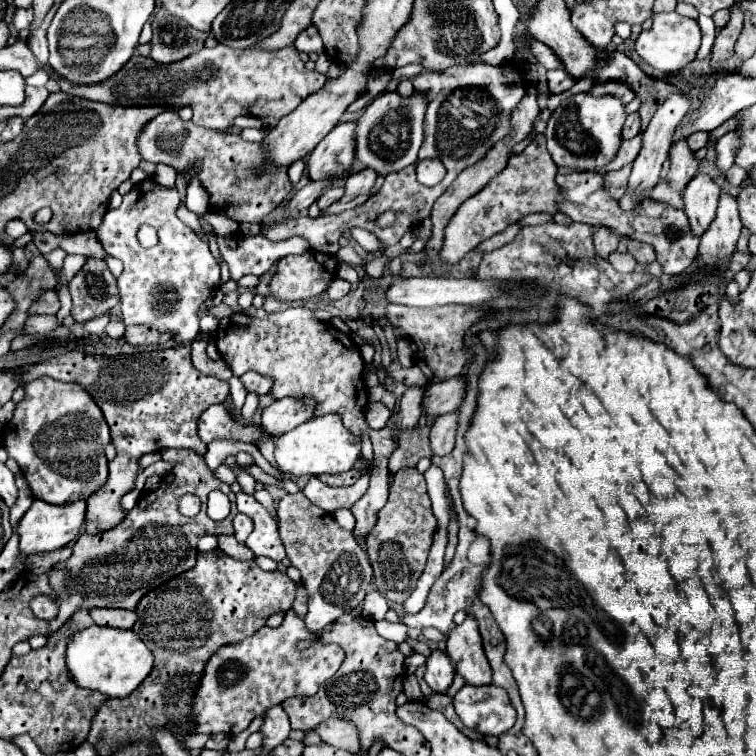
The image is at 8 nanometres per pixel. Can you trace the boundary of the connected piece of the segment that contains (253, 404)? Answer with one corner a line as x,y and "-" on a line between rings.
249,392
249,394
247,394
247,402
245,402
243,410
241,410
241,418
243,418
245,422
253,420
253,414
255,414
255,410
257,410
257,404
259,404
259,396
253,394
253,392

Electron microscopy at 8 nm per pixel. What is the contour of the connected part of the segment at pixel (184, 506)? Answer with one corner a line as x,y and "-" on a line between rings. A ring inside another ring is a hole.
185,494
179,502
179,510
183,516
195,516
195,512
201,510
201,500
197,500
195,494

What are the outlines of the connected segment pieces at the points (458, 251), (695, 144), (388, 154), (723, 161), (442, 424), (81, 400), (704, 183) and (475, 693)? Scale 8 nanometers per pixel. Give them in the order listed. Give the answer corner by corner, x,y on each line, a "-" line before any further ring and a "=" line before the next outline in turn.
533,138
523,154
511,156
507,168
497,174
481,192
477,192
469,202
461,204
461,210
449,220
445,228
445,240
439,256
445,264
457,264
467,252
471,252
483,240
503,232
507,226
515,224
527,214
533,212
557,212
557,184
555,184
557,166
551,162
551,154
545,148
545,138
=
697,132
697,134
693,134
693,136
687,140
689,150
691,150
691,152
697,152
697,150
705,148
705,146
707,146
707,138
709,138
707,132
=
387,92
377,96
357,120
357,138
355,138
355,156
359,162
365,162
367,168
379,170
381,174
401,170
409,164
415,164
419,146
423,142
423,116
425,116
425,98
413,94
401,98
397,92
=
735,132
725,134
717,144
715,144
715,164
719,174
725,174
735,160
735,148
739,146
739,136
=
459,412
443,414
435,420
431,428
431,450
437,456
447,456
455,446
455,434
459,424
=
49,376
24,386
23,400
16,405
3,442
9,458
29,474
35,498
51,504
85,500
97,492
109,476
105,448
111,442
103,412
79,384
65,384
=
697,174
683,192
685,214
693,236
701,236
715,218
719,202
719,186
705,174
=
467,684
455,694
453,704
461,722
483,736
501,736
515,724
515,710
507,692
495,684

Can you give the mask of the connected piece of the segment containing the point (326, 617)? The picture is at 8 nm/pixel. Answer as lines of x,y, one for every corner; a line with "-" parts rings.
303,492
287,494
277,504
279,534
287,550
287,558
301,570
303,584
309,592
309,610
305,614
305,628
313,634
323,626
335,622
341,614
357,608
373,582
373,568
363,546
355,536
335,522
331,514
323,514
319,506
309,502

